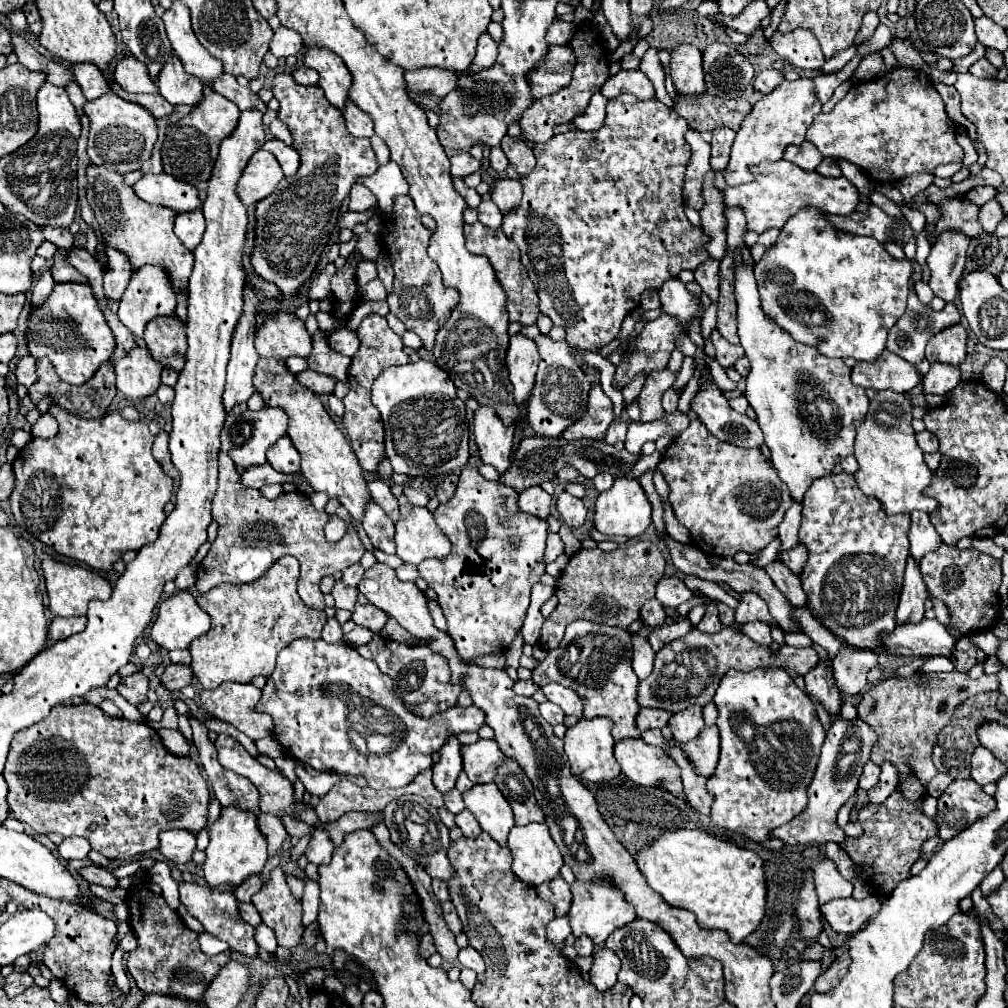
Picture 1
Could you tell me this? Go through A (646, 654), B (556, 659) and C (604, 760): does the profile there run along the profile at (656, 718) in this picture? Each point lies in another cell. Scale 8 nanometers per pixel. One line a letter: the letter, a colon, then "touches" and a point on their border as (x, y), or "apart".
A: apart
B: touches (636, 722)
C: apart

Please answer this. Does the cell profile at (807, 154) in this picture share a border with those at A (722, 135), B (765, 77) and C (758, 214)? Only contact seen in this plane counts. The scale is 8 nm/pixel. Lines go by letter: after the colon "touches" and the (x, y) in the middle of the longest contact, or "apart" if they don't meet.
A: apart
B: apart
C: touches (797, 166)

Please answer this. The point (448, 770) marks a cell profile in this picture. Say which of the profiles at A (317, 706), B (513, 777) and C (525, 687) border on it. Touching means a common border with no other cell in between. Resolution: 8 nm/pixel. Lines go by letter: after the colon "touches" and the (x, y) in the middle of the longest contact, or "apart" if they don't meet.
A: touches (445, 741)
B: apart
C: apart

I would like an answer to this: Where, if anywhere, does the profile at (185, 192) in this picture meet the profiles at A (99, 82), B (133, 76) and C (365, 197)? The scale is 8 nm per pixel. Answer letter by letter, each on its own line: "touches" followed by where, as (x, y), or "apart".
A: apart
B: apart
C: apart

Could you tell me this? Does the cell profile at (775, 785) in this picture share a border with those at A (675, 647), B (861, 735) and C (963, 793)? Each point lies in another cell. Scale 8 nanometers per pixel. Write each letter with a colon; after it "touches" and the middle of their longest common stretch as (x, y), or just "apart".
A: touches (743, 671)
B: touches (807, 797)
C: apart

